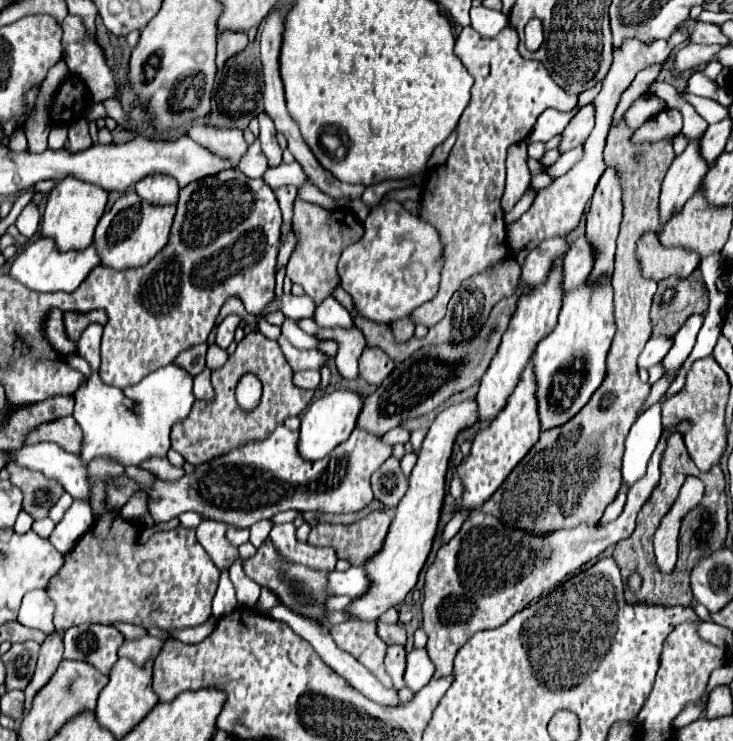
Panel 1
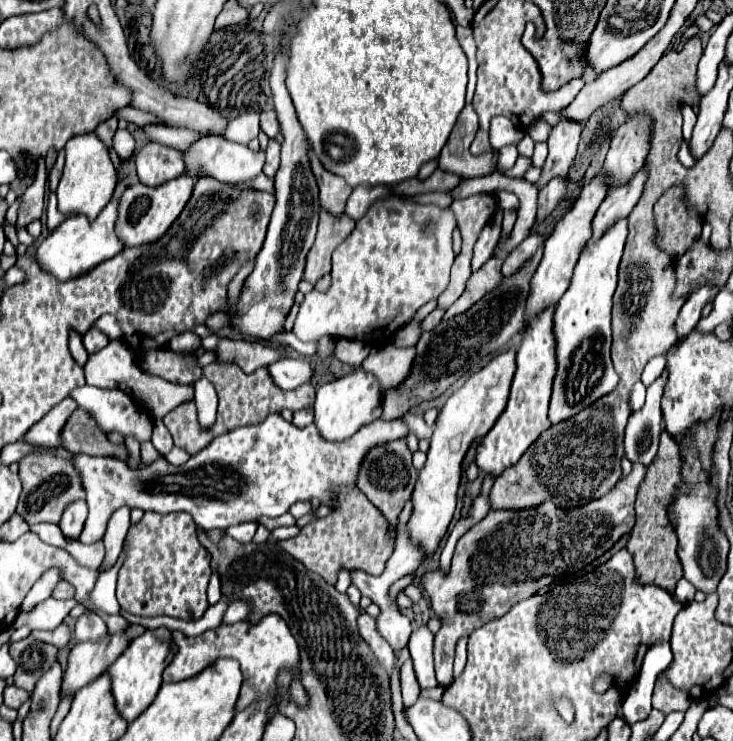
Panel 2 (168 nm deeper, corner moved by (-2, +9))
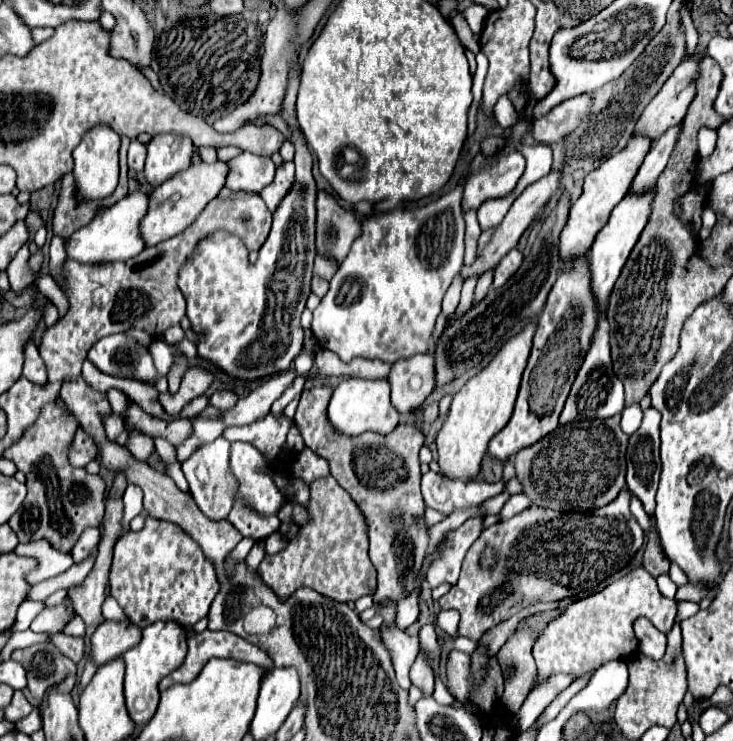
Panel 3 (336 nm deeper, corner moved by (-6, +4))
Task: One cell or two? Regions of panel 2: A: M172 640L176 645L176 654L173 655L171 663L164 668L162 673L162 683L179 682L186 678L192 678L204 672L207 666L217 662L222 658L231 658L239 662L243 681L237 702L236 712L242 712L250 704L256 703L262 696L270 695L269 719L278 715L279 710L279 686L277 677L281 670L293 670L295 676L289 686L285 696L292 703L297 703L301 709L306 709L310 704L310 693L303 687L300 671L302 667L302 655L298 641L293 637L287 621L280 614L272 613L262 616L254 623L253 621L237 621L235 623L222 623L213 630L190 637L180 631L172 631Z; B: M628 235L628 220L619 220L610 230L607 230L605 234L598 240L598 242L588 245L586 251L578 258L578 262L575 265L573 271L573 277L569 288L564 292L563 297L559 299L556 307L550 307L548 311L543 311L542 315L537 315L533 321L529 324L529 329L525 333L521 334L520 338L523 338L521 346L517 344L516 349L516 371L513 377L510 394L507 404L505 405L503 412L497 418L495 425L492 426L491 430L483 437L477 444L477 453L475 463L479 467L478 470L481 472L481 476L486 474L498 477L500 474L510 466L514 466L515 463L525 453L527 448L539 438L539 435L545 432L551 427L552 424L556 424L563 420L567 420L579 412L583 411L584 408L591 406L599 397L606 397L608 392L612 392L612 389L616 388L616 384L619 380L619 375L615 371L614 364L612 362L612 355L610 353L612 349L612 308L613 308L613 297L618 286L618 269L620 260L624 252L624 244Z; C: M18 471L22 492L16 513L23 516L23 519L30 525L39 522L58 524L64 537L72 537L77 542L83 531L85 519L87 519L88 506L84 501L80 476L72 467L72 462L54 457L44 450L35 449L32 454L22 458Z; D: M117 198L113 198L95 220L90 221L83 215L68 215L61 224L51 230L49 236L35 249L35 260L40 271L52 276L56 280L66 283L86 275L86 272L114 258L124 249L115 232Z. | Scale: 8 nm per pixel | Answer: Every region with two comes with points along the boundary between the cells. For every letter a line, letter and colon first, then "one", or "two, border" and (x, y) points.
A: one
B: two, border (554, 307), (551, 336), (554, 340), (555, 372), (547, 406), (547, 416), (552, 423)
C: two, border (83, 499), (72, 500), (62, 510), (58, 523)
D: one

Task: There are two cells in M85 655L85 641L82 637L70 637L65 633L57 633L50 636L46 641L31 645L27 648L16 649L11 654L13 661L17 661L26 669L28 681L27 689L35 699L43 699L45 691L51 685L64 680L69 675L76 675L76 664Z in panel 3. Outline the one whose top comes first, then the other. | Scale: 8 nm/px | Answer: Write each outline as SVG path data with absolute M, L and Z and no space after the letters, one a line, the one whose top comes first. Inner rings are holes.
M57 633L49 637L55 647L66 655L73 663L78 664L85 655L85 641L82 637L70 637L65 633Z
M50 638L27 648L16 649L10 659L21 663L26 669L27 689L32 697L39 700L43 699L48 687L69 675L76 675L76 664L63 655Z

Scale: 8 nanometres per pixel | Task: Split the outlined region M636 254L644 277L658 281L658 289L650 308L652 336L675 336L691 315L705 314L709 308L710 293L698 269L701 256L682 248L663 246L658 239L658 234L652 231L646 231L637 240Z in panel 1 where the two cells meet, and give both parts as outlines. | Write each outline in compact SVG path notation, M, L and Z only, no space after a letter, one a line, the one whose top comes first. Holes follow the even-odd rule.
M646 231L637 240L636 254L644 277L653 281L662 281L669 276L689 277L702 259L693 251L663 246L658 234L652 231Z
M698 268L689 277L669 276L658 281L658 289L653 296L650 308L650 319L653 325L652 336L675 336L691 315L705 314L709 308L709 303L710 293Z

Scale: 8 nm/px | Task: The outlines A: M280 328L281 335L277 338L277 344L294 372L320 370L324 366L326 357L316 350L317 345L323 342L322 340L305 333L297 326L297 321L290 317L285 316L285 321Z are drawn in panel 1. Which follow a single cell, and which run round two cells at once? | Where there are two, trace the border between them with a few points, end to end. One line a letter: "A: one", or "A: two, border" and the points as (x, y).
A: two, border (281, 334), (297, 348), (315, 349)

